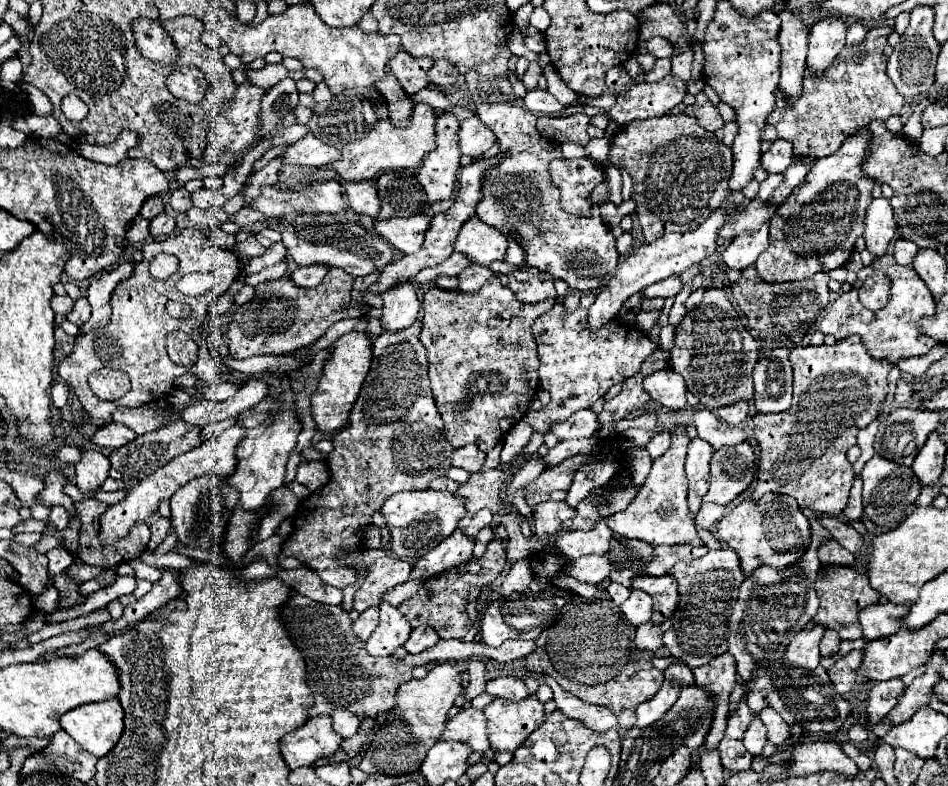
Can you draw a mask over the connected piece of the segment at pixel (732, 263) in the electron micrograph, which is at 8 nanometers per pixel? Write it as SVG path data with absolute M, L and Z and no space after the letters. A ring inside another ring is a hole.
M764 222L758 230L754 232L742 232L738 234L728 248L722 252L722 258L726 266L744 270L746 266L754 264L756 258L768 248L768 222Z

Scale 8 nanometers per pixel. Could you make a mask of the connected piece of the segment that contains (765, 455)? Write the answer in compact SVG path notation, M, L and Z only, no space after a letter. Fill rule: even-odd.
M858 336L838 340L834 346L794 348L790 362L794 370L794 400L790 410L754 416L760 458L752 500L760 500L766 492L788 494L796 498L800 508L840 516L854 484L846 450L856 444L858 432L876 418L880 402L888 394L886 376L892 364L866 356Z

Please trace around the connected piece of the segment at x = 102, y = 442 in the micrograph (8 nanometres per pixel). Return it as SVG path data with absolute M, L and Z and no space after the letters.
M110 422L110 424L102 426L100 430L96 430L94 436L90 438L90 442L96 444L96 446L100 446L100 448L102 446L104 448L120 448L120 446L132 442L134 438L136 438L136 434L130 428L126 428L124 424Z

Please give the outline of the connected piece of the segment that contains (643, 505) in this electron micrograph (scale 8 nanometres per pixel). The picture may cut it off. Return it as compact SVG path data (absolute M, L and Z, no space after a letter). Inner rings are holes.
M682 424L670 426L668 432L672 434L672 444L668 452L652 462L650 476L642 484L638 496L632 500L632 504L624 512L618 512L608 518L608 528L620 538L638 538L648 544L702 546L702 540L698 540L698 534L692 522L692 512L686 502L684 460L686 460L686 446L690 444L690 438L686 434L686 426Z

